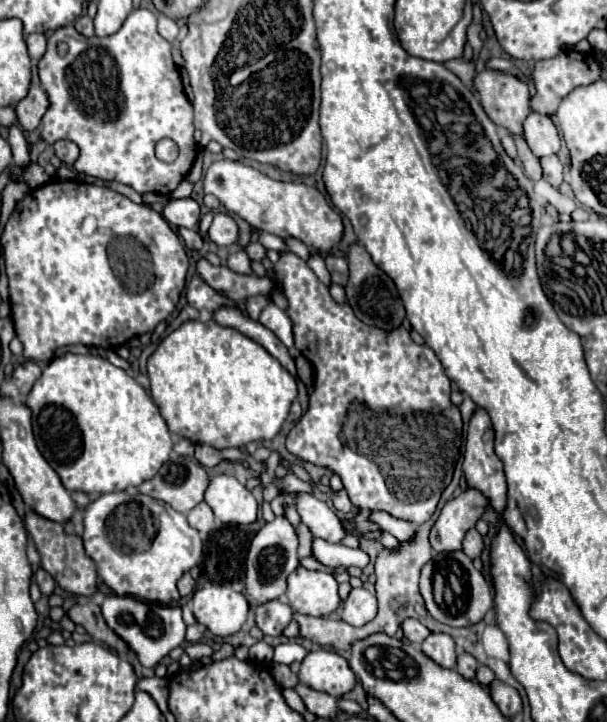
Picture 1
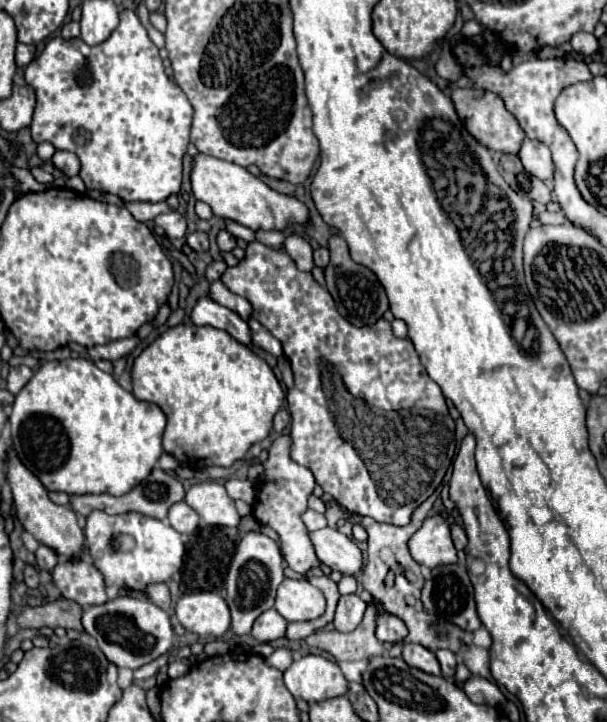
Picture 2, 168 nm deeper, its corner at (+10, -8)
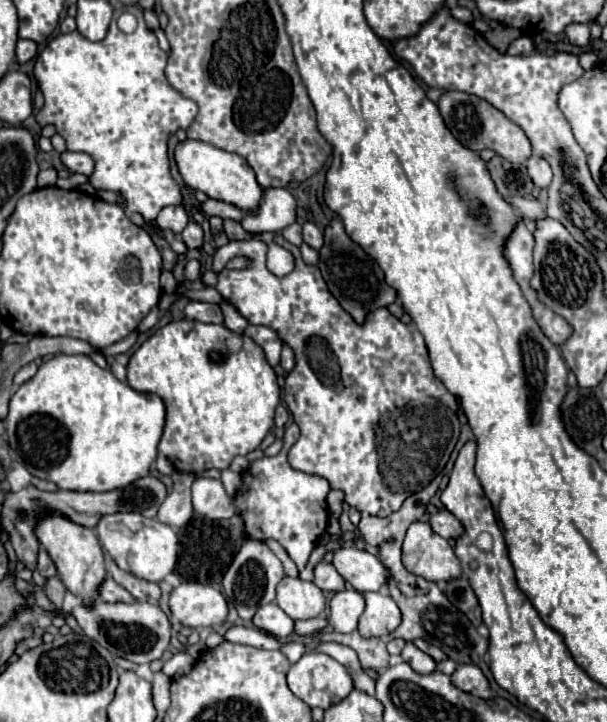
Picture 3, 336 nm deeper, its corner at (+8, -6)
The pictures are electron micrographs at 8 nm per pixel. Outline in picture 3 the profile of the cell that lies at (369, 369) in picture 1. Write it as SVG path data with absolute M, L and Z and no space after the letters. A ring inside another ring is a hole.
M276 235L274 241L288 249L296 259L296 267L290 275L276 277L266 269L268 245L258 239L230 241L220 247L214 255L212 269L218 271L218 293L232 301L252 325L268 325L274 329L296 355L296 367L286 375L284 401L294 423L300 427L300 437L292 445L288 461L298 471L324 477L330 483L330 489L340 489L344 493L344 501L350 507L376 517L392 515L410 495L414 495L414 491L422 491L422 487L446 467L460 435L460 421L456 415L458 401L442 381L434 377L424 337L414 323L404 325L388 309L378 309L358 325L330 295L318 267L306 265L300 249L280 235ZM236 255L252 259L252 267L244 271L228 271L224 265Z

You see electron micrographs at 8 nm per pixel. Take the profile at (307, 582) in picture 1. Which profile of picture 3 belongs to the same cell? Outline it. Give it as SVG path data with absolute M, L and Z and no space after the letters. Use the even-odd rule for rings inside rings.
M284 577L278 583L276 605L296 619L312 619L318 617L326 607L324 593L310 581L302 581L300 577Z

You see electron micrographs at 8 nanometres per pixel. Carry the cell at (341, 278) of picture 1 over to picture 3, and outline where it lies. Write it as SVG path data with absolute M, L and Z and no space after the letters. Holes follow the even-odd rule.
M304 223L304 241L306 241L312 249L320 251L320 247L322 247L322 243L324 243L324 235L322 235L322 231L320 231L314 223Z

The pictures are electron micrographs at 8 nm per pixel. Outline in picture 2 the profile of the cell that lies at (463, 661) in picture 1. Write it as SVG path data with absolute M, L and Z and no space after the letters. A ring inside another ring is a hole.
M436 649L434 651L440 667L442 667L442 675L444 677L452 677L454 675L454 669L456 669L456 655L448 649Z

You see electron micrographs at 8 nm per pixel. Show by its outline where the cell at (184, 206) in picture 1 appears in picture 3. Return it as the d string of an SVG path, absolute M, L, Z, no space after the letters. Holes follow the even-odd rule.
M176 205L176 207L164 207L160 213L158 213L158 219L156 219L158 227L162 229L170 229L174 233L182 233L186 223L188 223L188 211L184 205Z

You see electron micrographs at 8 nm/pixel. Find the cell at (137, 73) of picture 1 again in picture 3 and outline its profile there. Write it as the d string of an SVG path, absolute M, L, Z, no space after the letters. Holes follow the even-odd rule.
M124 5L114 11L114 19L110 23L108 35L104 41L92 43L84 39L78 31L54 37L48 47L38 55L34 63L34 77L44 95L44 107L38 111L36 121L40 127L54 125L56 133L64 137L68 151L82 151L94 159L94 173L88 177L94 189L110 189L114 193L122 193L128 201L126 207L130 211L138 211L146 221L156 219L158 211L168 205L180 205L182 195L178 185L170 175L170 159L168 159L168 137L178 129L188 129L198 113L198 105L174 91L166 81L166 53L158 47L156 35L146 27L142 9L138 5ZM130 11L138 19L138 27L134 33L126 35L118 29L118 17Z

